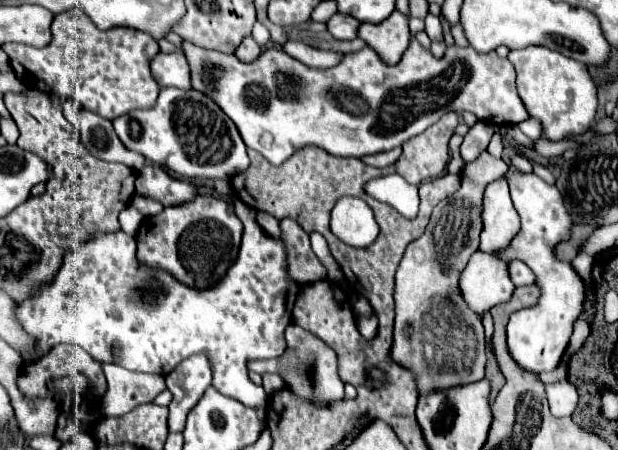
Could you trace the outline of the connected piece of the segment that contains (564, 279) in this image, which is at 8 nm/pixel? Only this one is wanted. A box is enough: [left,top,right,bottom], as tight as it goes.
[500,170,583,374]

